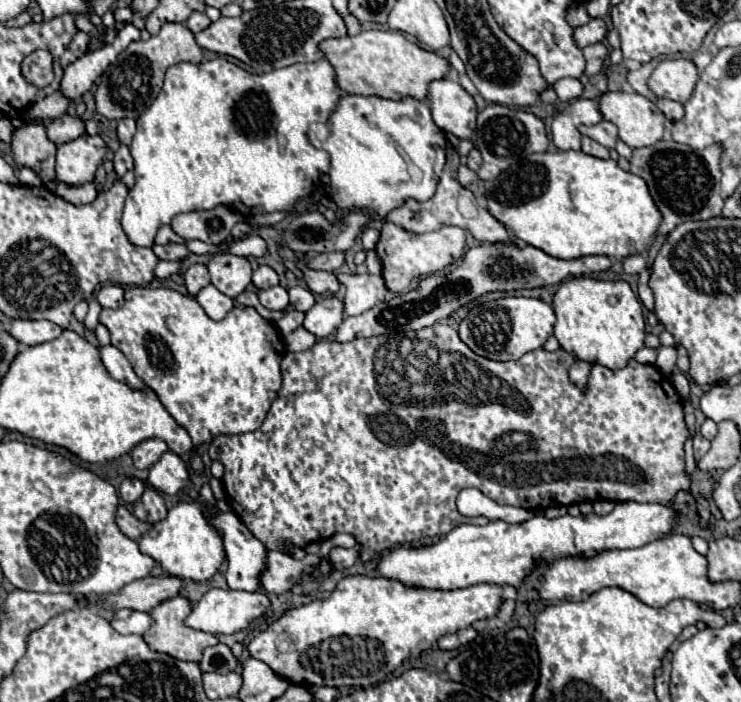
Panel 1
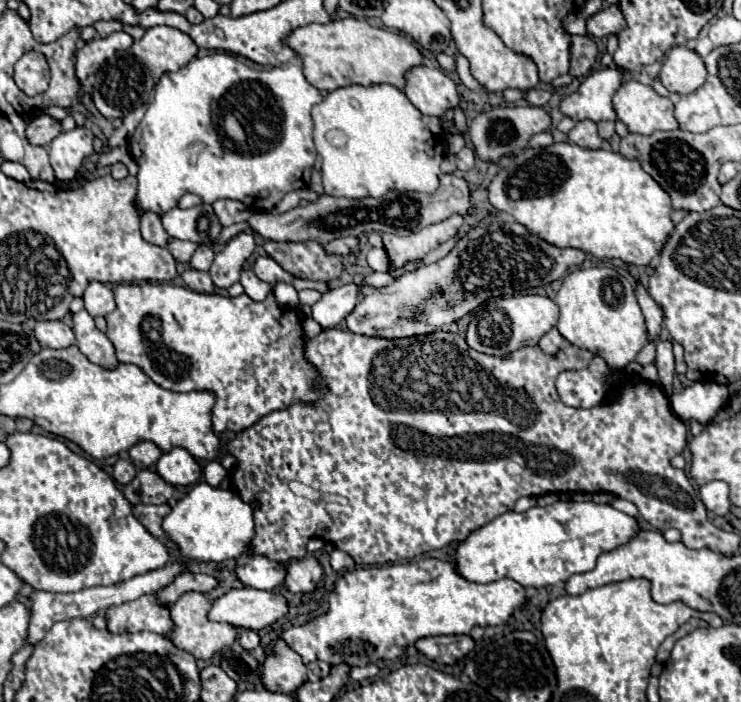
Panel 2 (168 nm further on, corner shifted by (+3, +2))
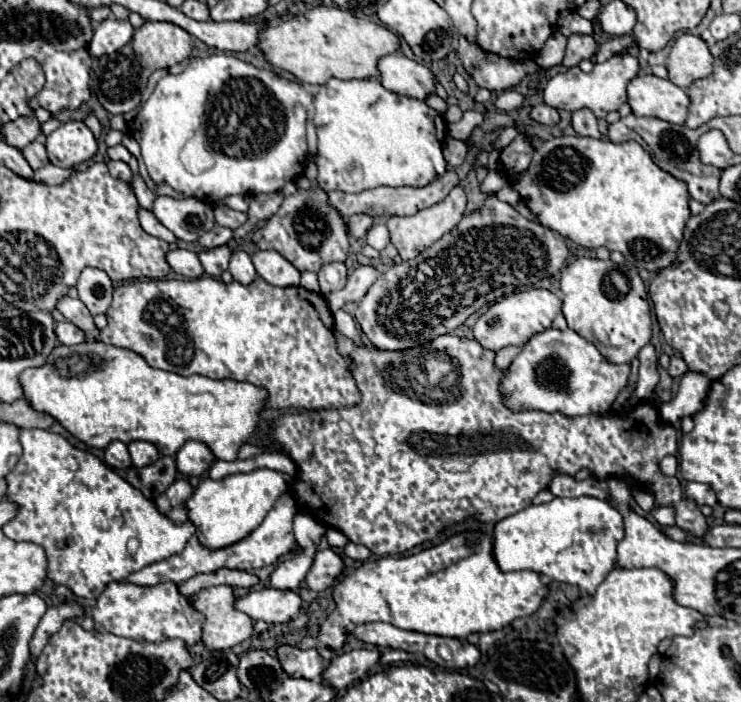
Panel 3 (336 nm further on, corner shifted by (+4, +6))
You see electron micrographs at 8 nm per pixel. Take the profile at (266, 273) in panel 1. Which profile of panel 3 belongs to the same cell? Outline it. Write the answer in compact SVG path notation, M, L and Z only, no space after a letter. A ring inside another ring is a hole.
M255 251L253 265L267 283L277 287L299 285L299 271L295 273L293 265L277 251Z

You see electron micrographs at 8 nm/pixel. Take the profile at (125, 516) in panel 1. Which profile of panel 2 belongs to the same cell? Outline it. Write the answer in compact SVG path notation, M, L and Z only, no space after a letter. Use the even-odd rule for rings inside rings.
M134 505L132 507L134 517L148 529L148 533L152 533L158 539L166 539L160 523L164 519L164 515L170 513L170 505Z

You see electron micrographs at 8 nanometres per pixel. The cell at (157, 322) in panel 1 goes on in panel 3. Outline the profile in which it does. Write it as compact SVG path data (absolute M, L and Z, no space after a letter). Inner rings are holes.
M213 277L131 281L115 289L107 321L107 327L99 331L103 343L131 349L155 369L179 375L199 373L211 379L235 379L265 387L269 391L269 409L343 409L361 401L361 393L351 375L353 361L337 349L333 315L325 297L303 287L275 287L261 277L247 287L237 281L223 283Z

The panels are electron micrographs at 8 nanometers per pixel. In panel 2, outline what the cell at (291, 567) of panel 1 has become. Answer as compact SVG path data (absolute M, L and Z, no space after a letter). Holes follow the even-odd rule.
M314 557L290 561L288 565L284 565L284 569L286 569L284 587L290 593L310 593L316 589L318 579L322 577L322 567Z

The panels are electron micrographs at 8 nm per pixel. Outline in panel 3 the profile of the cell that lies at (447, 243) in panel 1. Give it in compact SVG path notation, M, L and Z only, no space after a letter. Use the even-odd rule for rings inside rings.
M455 187L455 189L451 189L451 193L443 201L439 201L439 205L431 205L427 209L421 209L419 213L411 215L411 217L389 217L387 229L391 235L391 243L399 251L401 259L417 257L425 247L429 247L431 243L441 239L445 233L449 233L461 221L463 213L465 213L465 203L467 203L467 199L465 199L463 189Z

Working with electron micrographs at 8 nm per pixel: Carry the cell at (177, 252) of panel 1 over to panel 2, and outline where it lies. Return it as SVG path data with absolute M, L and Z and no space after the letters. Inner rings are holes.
M144 213L142 215L142 223L140 223L140 231L144 241L152 243L152 245L160 245L160 247L168 247L168 243L172 241L172 237L164 231L160 217L156 213Z

